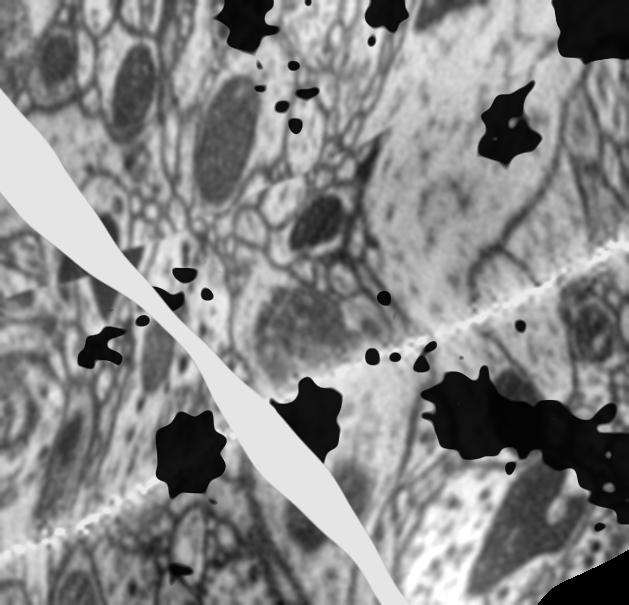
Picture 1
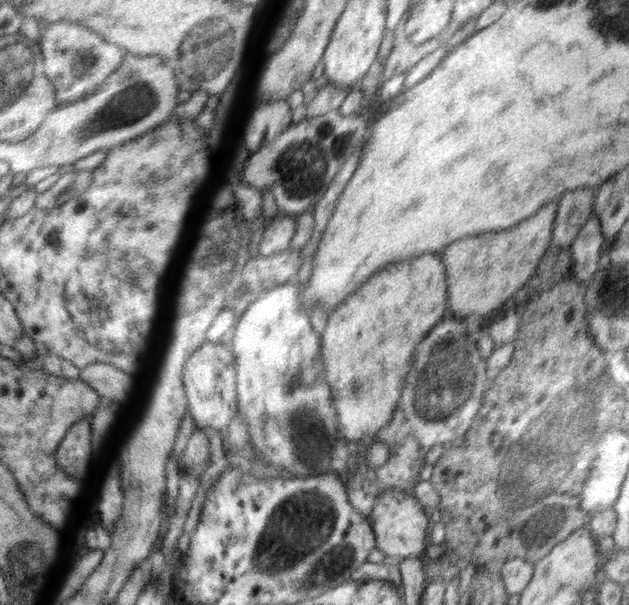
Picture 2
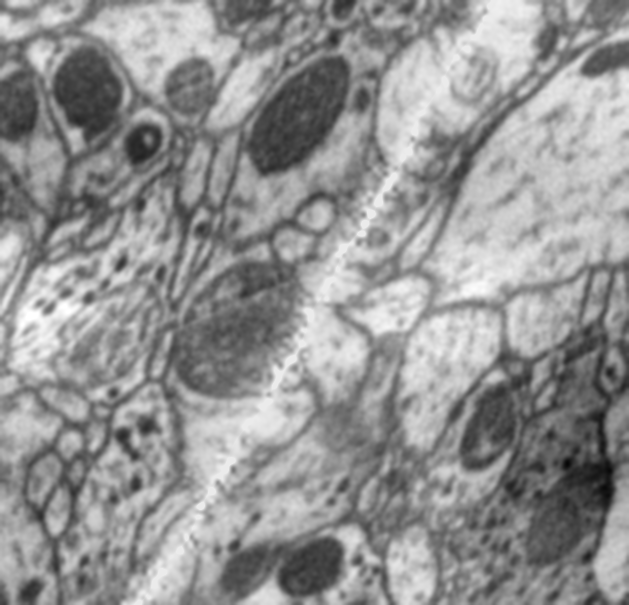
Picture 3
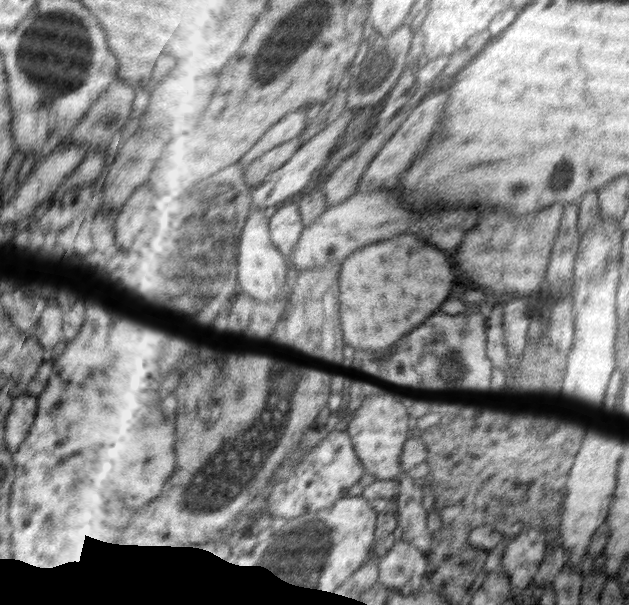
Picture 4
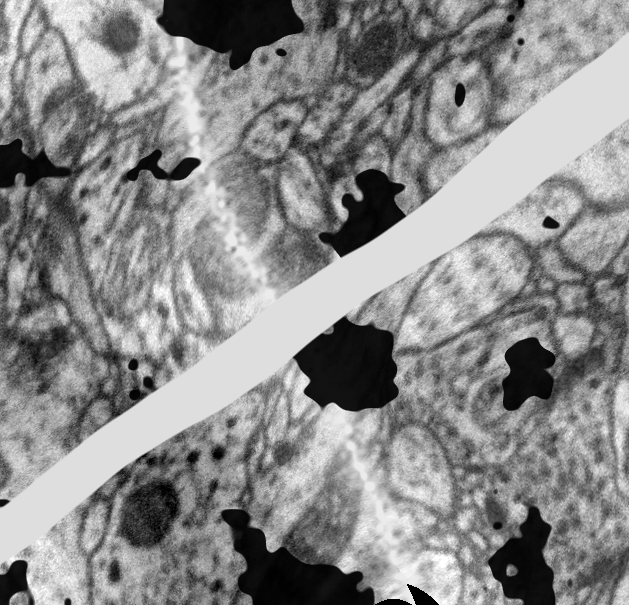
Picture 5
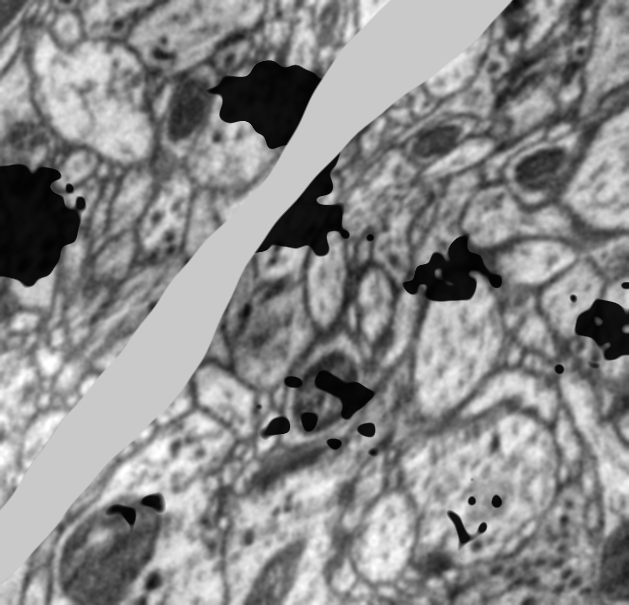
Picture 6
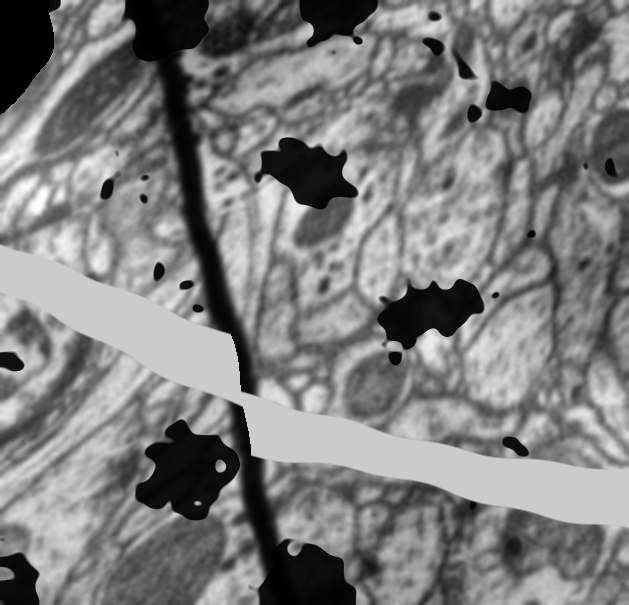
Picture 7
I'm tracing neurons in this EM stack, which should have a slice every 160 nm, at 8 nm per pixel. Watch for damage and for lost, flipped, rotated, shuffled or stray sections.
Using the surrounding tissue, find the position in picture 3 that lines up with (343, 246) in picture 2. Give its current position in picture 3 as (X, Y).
(408, 303)

